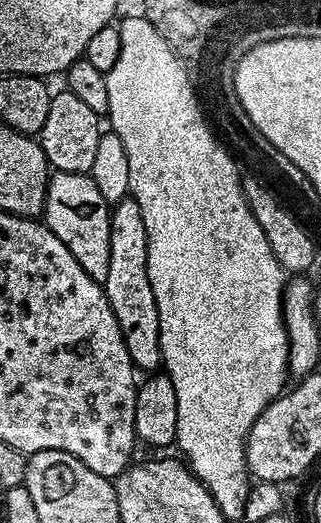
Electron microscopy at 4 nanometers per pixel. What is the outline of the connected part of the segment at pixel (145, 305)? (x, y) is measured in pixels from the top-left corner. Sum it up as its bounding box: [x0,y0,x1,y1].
[103,196,162,372]

